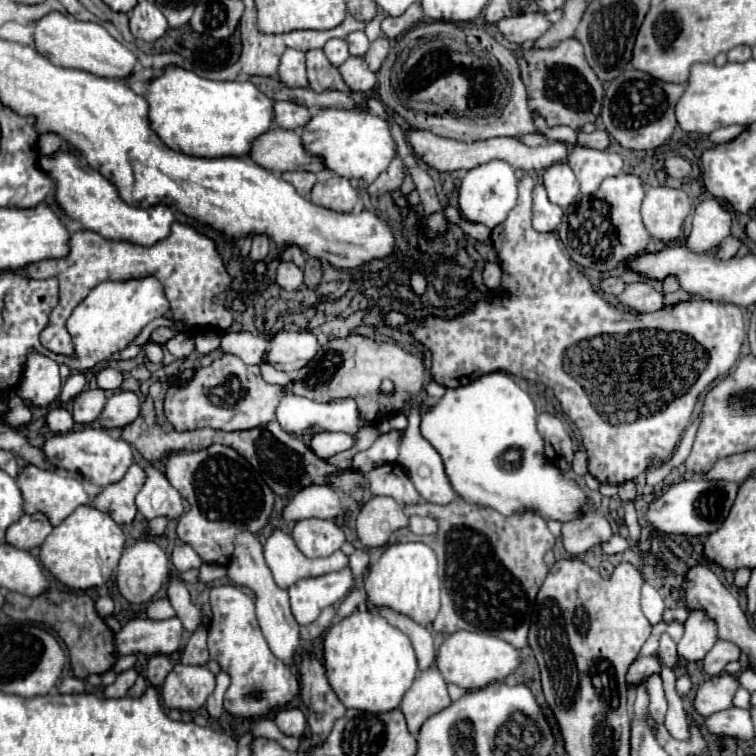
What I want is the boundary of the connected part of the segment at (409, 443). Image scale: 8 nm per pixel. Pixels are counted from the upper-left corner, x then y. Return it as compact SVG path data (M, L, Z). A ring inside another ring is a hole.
M414 406L408 414L408 432L400 444L400 456L398 456L398 464L404 466L404 472L408 474L408 478L412 478L412 484L416 486L418 494L432 504L440 504L446 506L448 502L452 502L452 498L456 498L446 474L444 474L444 464L440 454L432 448L432 444L428 440L424 440L424 436L420 434L420 414L422 408Z

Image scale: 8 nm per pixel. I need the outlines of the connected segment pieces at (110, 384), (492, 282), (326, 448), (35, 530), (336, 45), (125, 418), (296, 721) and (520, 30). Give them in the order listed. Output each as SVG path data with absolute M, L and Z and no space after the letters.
M100 368L96 374L96 382L102 390L118 390L122 384L122 372L116 368Z
M486 262L484 264L484 284L488 290L502 290L502 282L500 282L500 266L496 262Z
M322 432L314 434L310 448L320 456L320 458L330 458L338 452L350 450L354 446L354 438L350 434L340 434L340 432Z
M24 514L6 530L6 542L22 550L32 550L38 548L50 532L52 524L48 522L46 514Z
M328 40L326 46L324 46L324 52L328 56L328 60L334 64L334 66L340 66L348 60L348 44L346 40Z
M120 390L104 406L98 422L102 428L122 428L134 422L140 414L140 400L134 392Z
M298 708L280 710L274 716L274 722L286 736L296 736L296 738L300 738L304 734L304 728L306 728L306 718Z
M532 12L532 14L520 14L512 18L502 18L498 22L498 30L504 34L506 40L520 44L524 40L536 40L540 38L552 24L546 20L544 12Z

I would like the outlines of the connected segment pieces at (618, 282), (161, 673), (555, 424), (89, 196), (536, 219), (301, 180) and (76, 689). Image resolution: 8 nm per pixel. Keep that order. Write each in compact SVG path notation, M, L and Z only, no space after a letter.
M612 276L602 280L600 284L602 284L602 292L604 294L614 294L614 296L618 296L626 288L626 282L622 278L612 278Z
M158 654L158 656L152 656L152 658L150 658L148 668L146 668L146 678L150 680L150 684L152 684L152 686L160 688L160 686L164 684L166 676L170 674L170 670L172 670L170 660L168 660L166 656Z
M542 412L538 416L538 432L546 442L546 456L574 456L574 444L560 418Z
M56 152L54 156L40 156L38 164L56 182L56 202L66 210L70 218L82 222L86 230L92 230L108 240L124 240L138 246L152 246L170 234L174 212L168 206L158 204L150 206L148 210L128 206L118 196L118 188L98 170L90 168L84 158Z
M538 182L534 188L534 214L532 214L532 226L538 232L554 232L562 220L562 208L552 204L546 196L546 188Z
M284 172L282 178L290 182L296 188L296 192L304 198L310 198L310 190L316 184L316 176L312 172Z
M68 676L68 678L64 678L60 682L58 692L60 694L80 694L80 692L84 692L84 680L74 678L74 676Z

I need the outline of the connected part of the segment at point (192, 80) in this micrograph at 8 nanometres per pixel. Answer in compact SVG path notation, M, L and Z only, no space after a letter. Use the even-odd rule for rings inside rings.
M168 66L162 76L150 82L146 94L150 104L150 124L152 130L162 138L166 146L176 152L200 158L220 158L220 156L246 156L252 150L256 138L266 134L274 122L274 100L262 94L252 82L214 82L196 76L194 72L182 70L178 66Z

